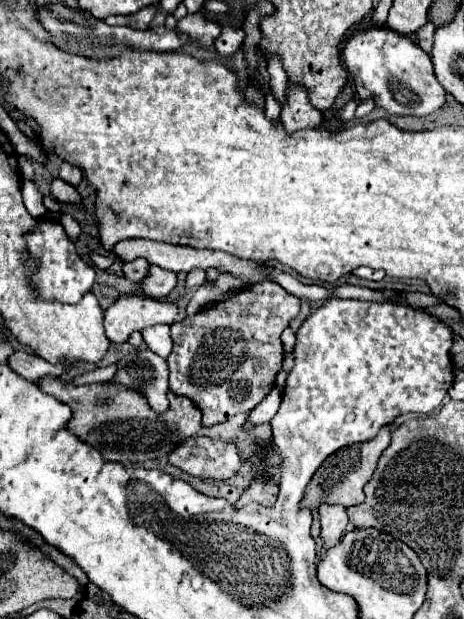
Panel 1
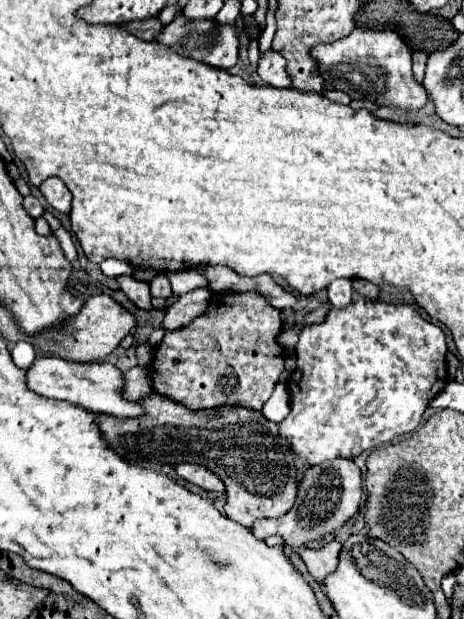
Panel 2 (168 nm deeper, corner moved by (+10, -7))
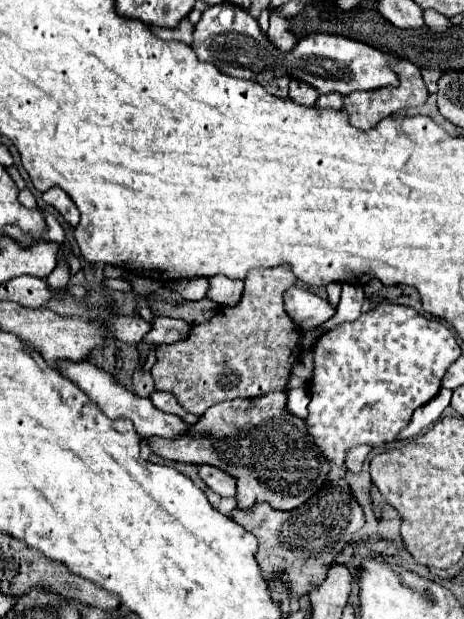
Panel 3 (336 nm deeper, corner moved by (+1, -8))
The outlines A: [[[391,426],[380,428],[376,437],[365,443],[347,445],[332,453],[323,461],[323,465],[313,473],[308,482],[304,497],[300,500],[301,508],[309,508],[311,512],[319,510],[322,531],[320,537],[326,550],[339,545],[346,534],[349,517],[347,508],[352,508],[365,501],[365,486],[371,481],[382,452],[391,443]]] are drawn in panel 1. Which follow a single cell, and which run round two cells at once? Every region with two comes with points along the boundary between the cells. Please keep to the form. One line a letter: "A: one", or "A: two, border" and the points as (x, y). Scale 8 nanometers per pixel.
A: two, border (346, 508), (339, 504), (323, 503), (319, 509)

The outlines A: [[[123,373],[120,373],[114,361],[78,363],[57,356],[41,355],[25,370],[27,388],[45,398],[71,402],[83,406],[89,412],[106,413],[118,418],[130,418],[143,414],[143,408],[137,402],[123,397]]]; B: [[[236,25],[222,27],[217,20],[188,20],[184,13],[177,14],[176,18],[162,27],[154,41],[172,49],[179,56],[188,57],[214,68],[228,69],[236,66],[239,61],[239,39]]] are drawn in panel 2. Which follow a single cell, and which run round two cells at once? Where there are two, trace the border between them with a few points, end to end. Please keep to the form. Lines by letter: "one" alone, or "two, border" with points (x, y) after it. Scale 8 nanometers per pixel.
A: one
B: one

